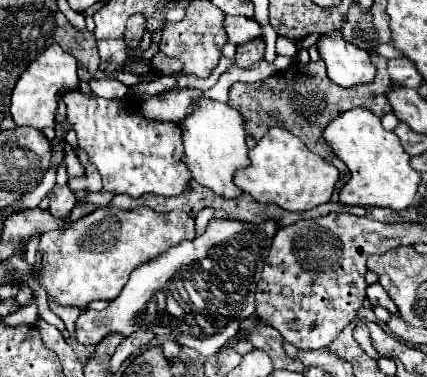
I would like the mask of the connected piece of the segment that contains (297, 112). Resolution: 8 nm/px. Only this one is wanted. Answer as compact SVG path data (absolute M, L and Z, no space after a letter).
M372 52L370 56L371 62L374 62L376 67L374 81L372 83L366 83L366 85L354 85L350 89L344 89L344 87L332 83L332 79L328 79L324 61L310 63L310 65L304 65L304 67L290 67L288 69L288 73L306 73L306 75L312 71L312 77L306 77L304 75L304 97L298 97L298 93L290 91L284 85L284 81L280 81L280 77L272 77L268 81L250 83L250 85L248 83L234 83L230 87L228 105L236 107L240 113L244 113L244 121L246 121L246 143L249 149L252 149L260 141L260 137L264 137L264 133L260 129L268 131L274 125L282 125L282 127L290 129L292 133L296 133L300 139L304 139L304 143L314 153L318 153L322 157L334 157L332 147L322 137L326 125L332 119L336 119L340 113L344 113L344 111L348 111L352 107L366 107L366 109L370 109L378 117L384 117L386 113L392 111L390 103L384 97L384 93L390 87L390 79L388 79L388 73L386 73L387 60L376 52Z

